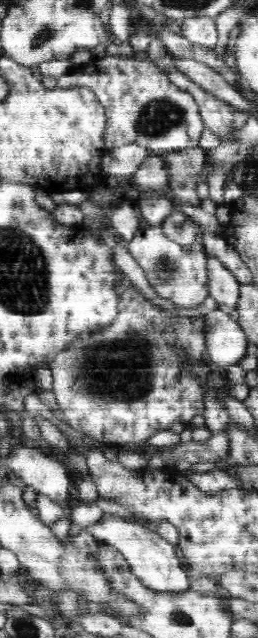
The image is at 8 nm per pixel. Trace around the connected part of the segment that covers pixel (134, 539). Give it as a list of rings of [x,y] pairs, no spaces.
[[[106,513],[98,523],[87,527],[87,530],[96,535],[98,539],[104,540],[104,543],[118,549],[119,553],[126,558],[132,573],[142,580],[144,586],[157,592],[174,594],[190,589],[186,569],[181,564],[180,557],[176,555],[175,547],[156,533],[155,529],[144,528],[118,515]]]

